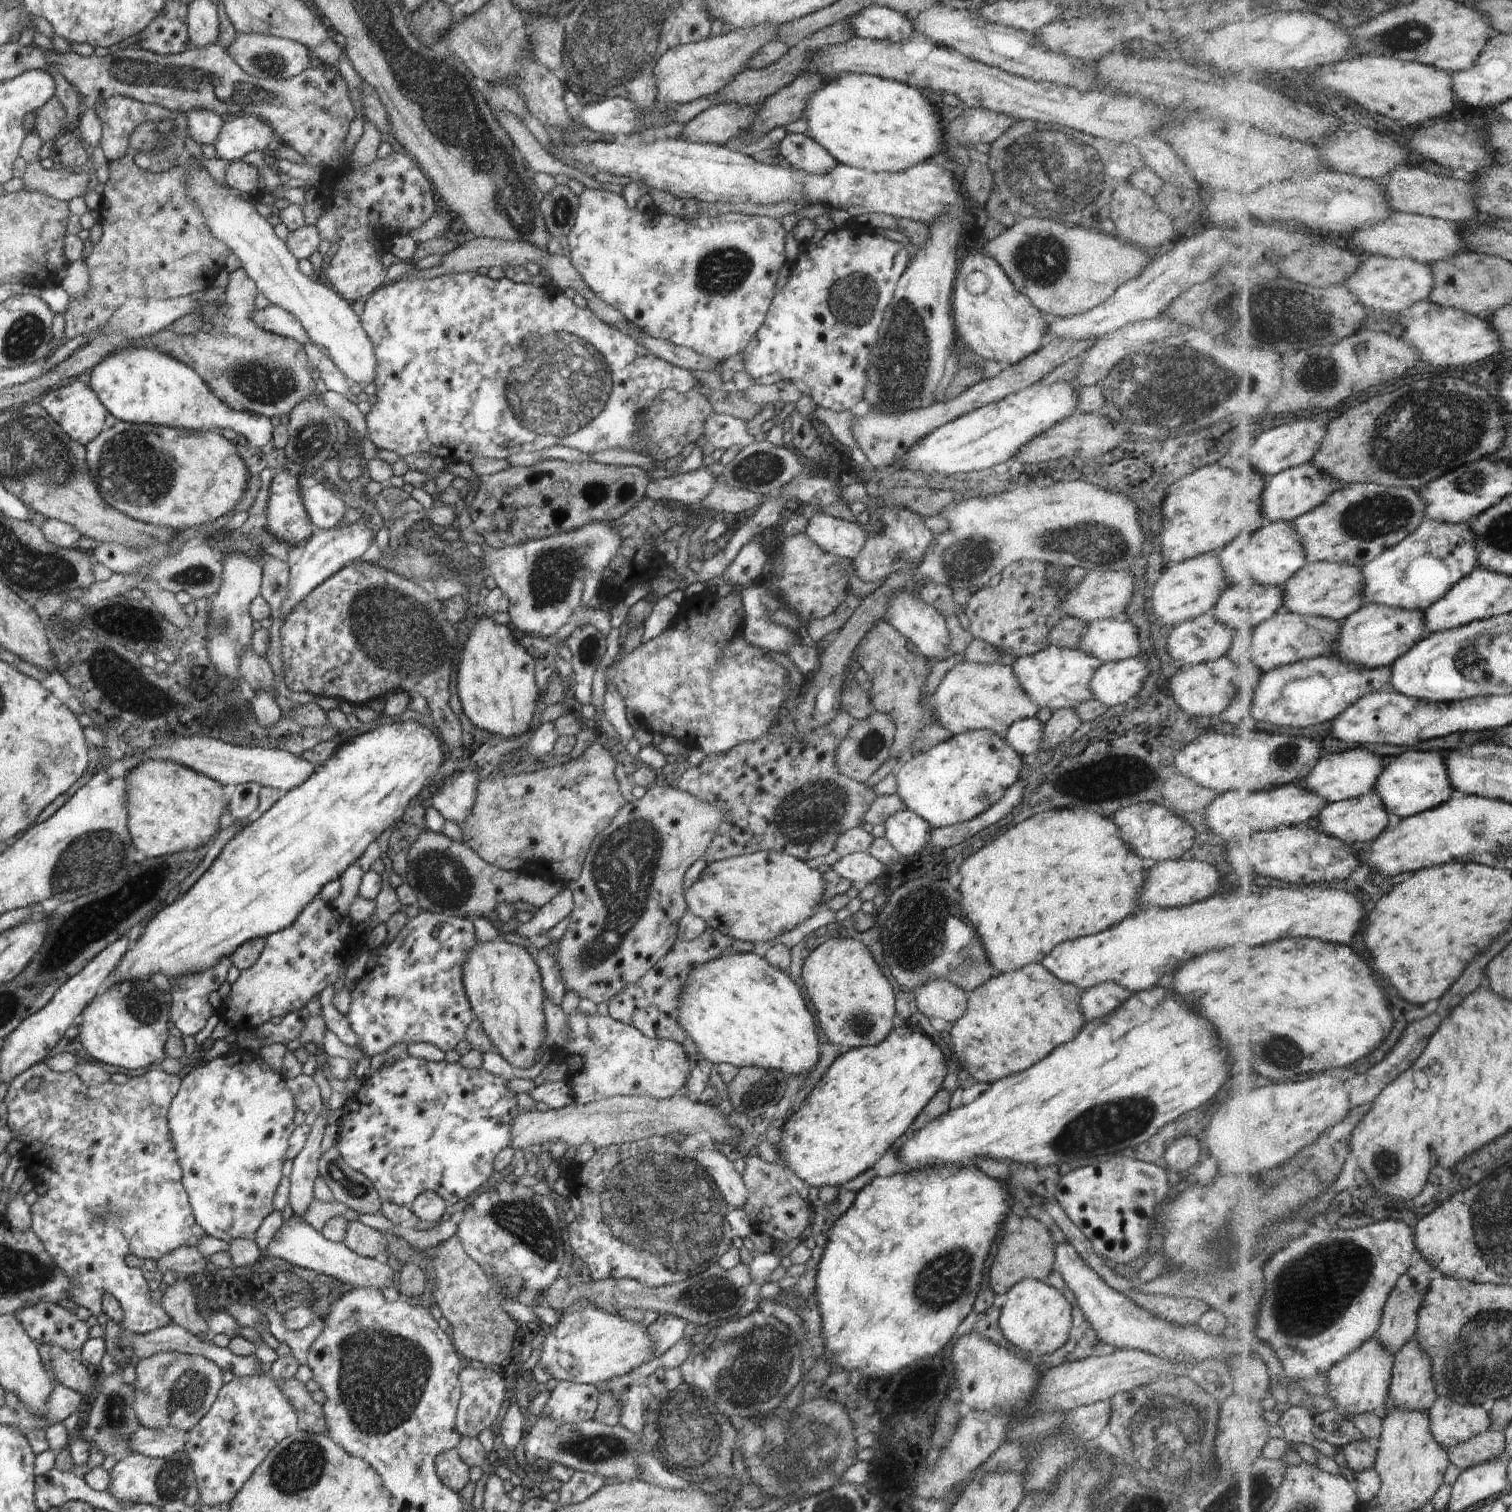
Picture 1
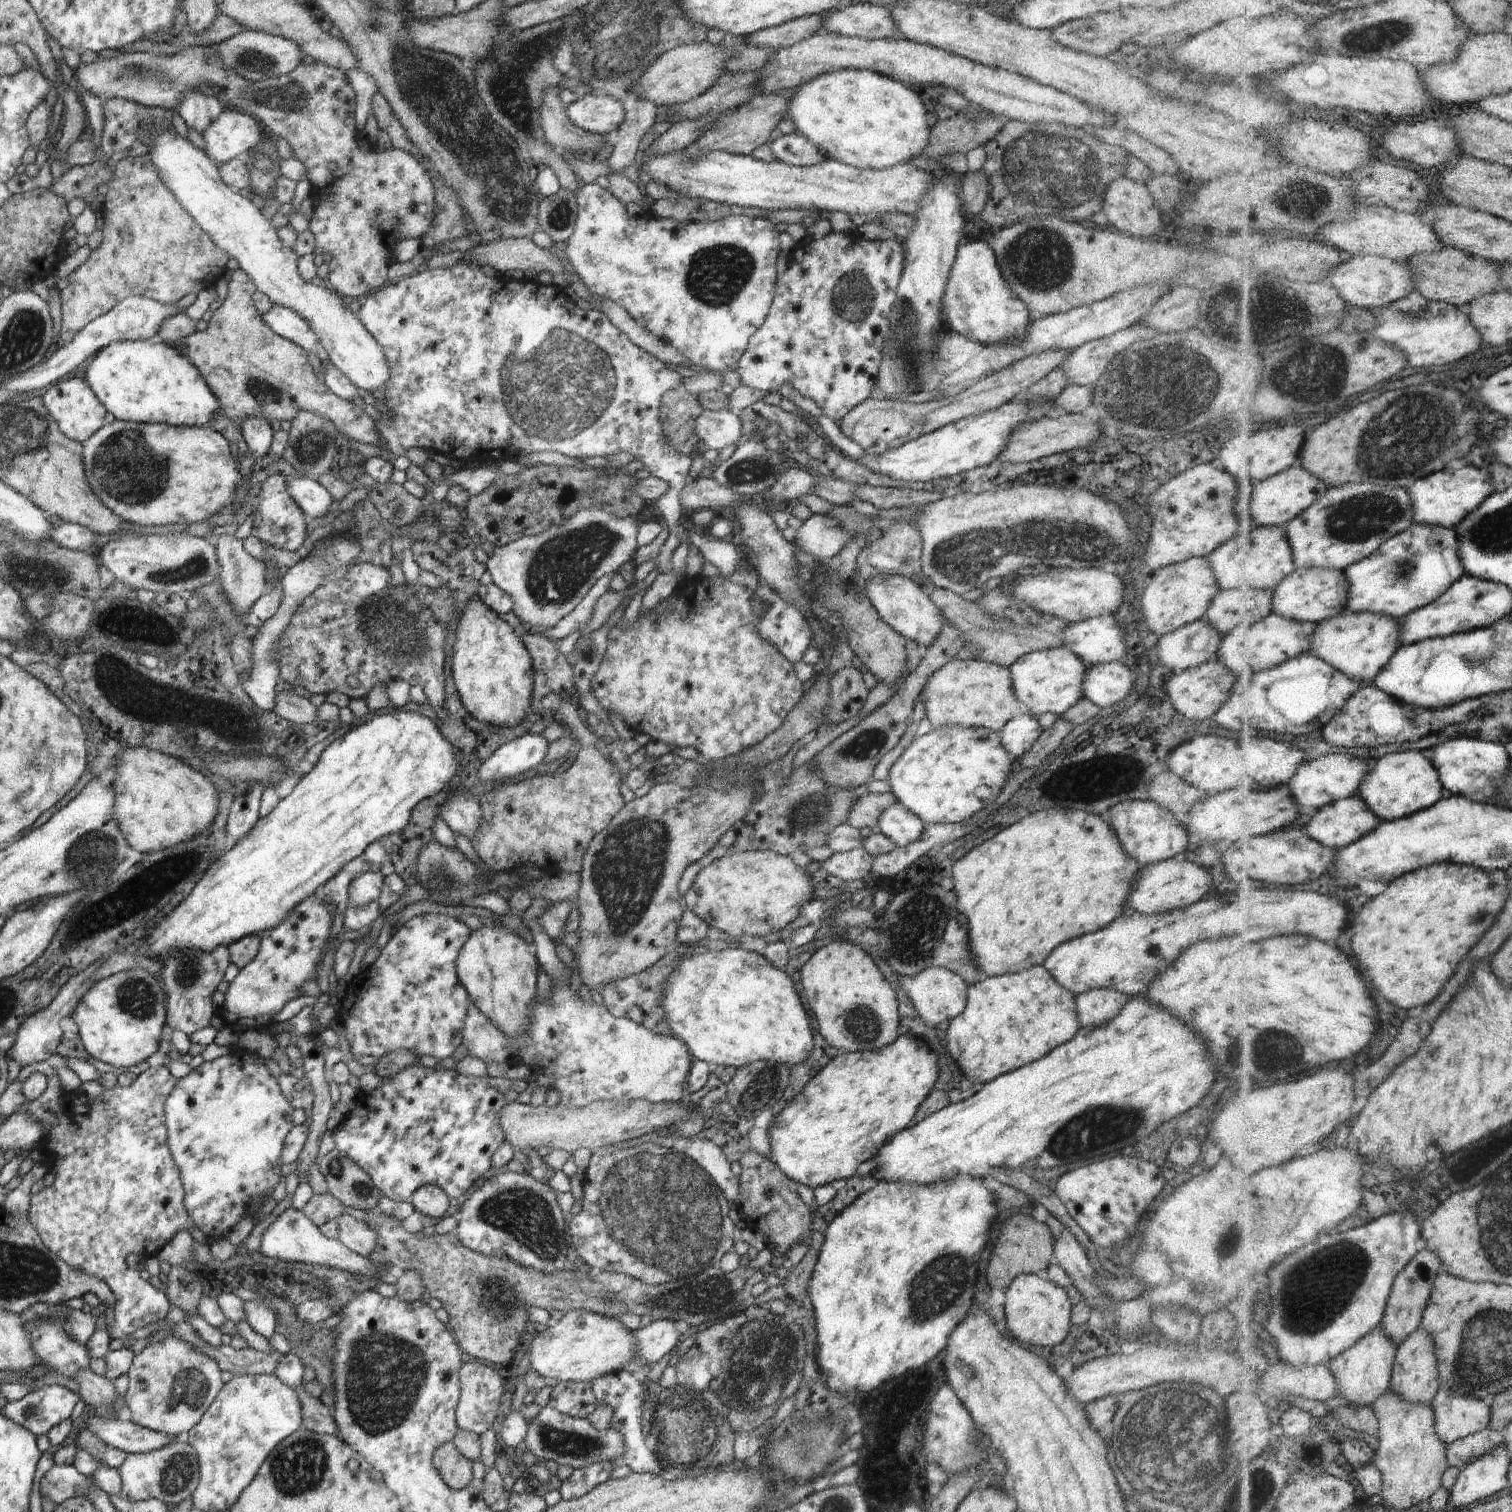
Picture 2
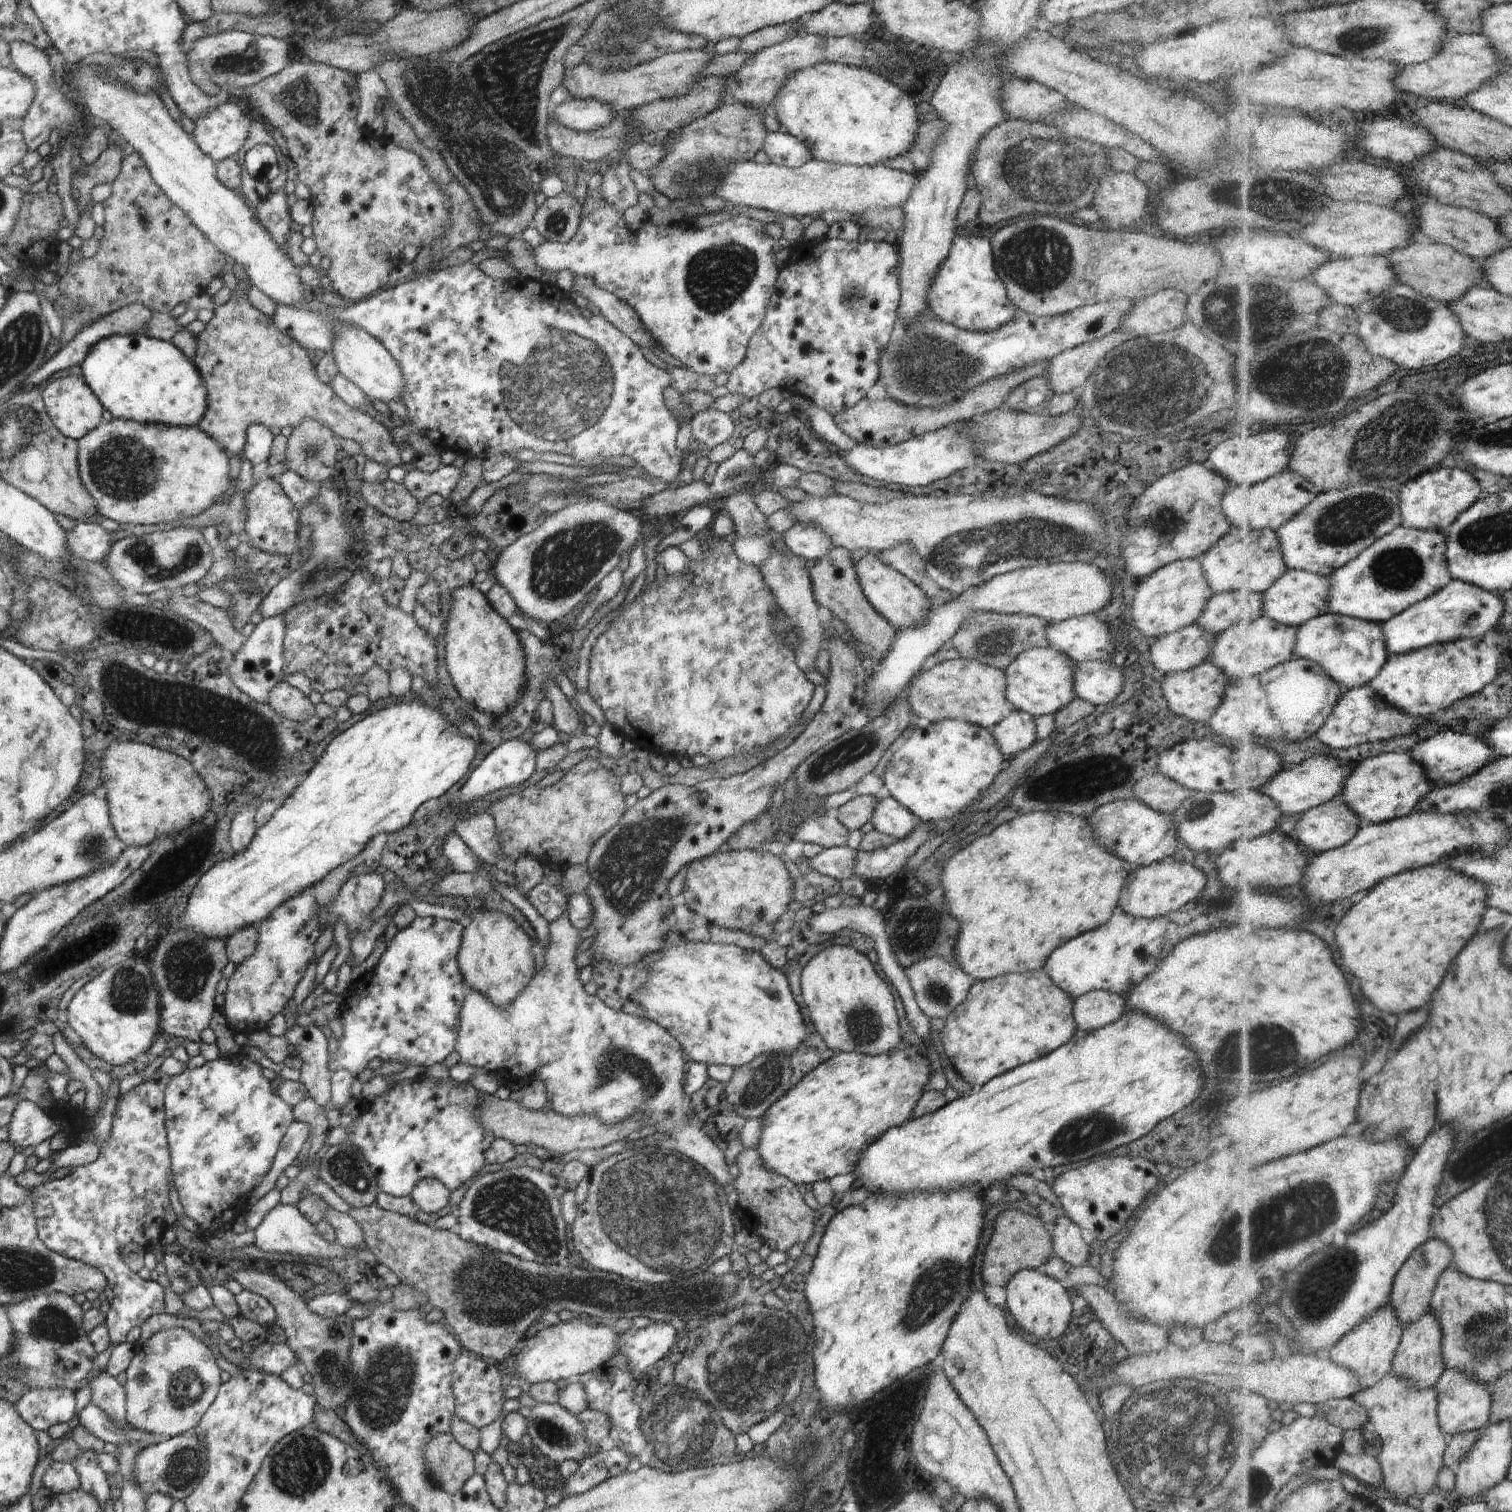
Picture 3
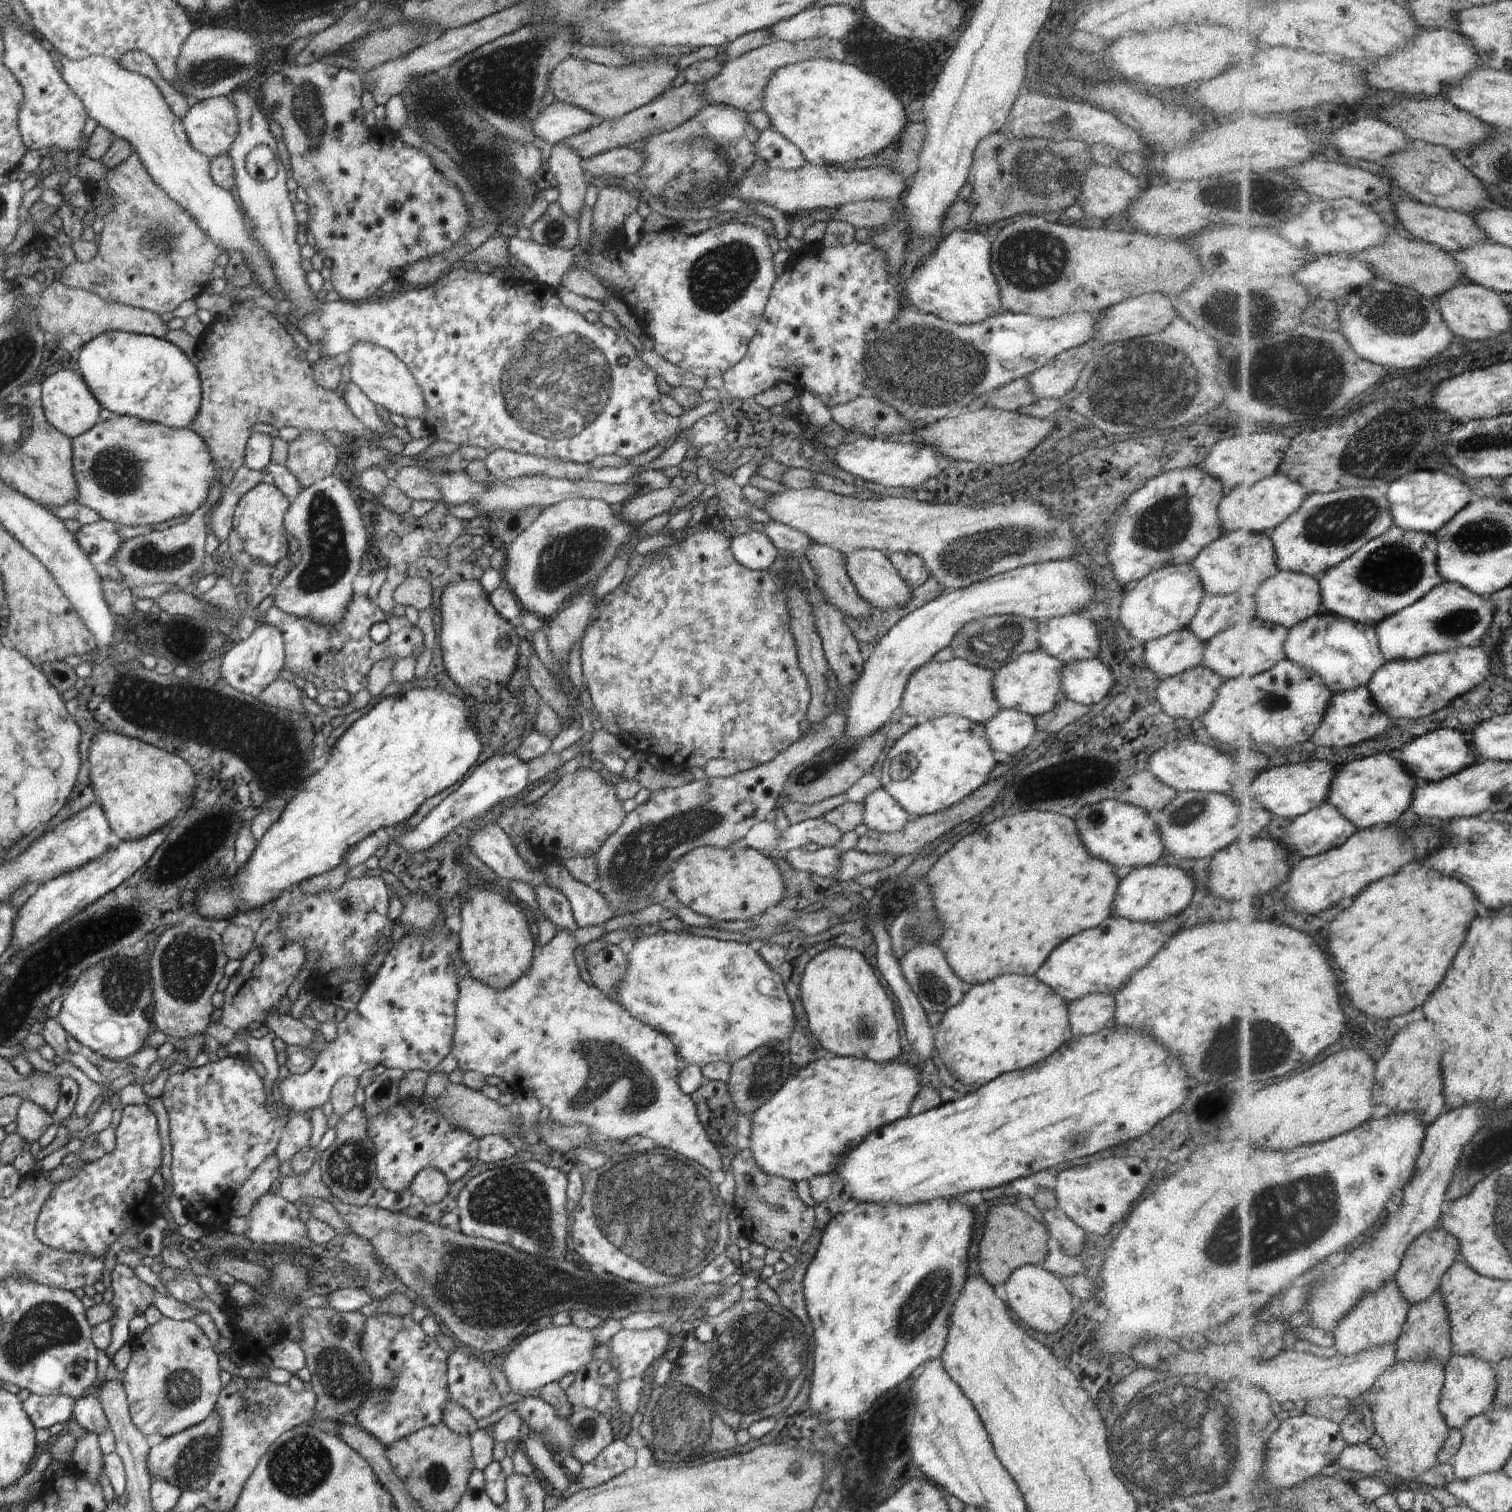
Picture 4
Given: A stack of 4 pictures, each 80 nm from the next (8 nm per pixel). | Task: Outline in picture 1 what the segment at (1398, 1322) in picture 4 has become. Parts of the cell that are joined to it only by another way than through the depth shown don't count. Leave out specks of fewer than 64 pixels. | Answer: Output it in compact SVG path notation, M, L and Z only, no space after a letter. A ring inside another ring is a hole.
M1376 1336L1328 1372L1329 1396L1338 1403L1342 1413L1346 1412L1346 1416L1383 1413L1389 1402L1395 1363L1395 1354Z

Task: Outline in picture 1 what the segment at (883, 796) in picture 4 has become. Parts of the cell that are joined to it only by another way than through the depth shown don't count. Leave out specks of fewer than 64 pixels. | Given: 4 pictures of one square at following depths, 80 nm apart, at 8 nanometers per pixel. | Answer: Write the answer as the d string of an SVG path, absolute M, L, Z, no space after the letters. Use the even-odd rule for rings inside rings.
M907 808L894 812L883 824L886 828L884 837L892 847L908 861L918 862L916 858L928 847L933 827Z

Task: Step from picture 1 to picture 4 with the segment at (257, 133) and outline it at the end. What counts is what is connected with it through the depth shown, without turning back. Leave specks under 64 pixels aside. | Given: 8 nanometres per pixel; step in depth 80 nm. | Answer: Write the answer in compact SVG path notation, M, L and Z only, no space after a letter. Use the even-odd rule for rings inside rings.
M214 97L202 99L190 106L184 120L180 120L185 128L190 144L204 156L213 159L228 155L232 144L239 133L238 109L230 97Z

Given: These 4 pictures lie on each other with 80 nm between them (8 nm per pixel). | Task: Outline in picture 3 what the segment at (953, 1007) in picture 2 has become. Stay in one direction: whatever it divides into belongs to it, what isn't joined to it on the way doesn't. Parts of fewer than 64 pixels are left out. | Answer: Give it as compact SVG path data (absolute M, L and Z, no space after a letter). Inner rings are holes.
M939 956L928 957L910 965L905 970L910 981L918 1007L928 1018L947 1018L958 1004L962 1004L968 996L969 988L976 980L966 974L960 967L950 964Z

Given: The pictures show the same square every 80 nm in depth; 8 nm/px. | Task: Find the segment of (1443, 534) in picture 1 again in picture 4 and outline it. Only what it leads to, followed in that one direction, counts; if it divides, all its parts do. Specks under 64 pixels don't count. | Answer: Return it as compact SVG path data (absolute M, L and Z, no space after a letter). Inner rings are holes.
M1392 527L1320 580L1324 611L1377 627L1446 582L1439 569L1440 546L1436 535Z

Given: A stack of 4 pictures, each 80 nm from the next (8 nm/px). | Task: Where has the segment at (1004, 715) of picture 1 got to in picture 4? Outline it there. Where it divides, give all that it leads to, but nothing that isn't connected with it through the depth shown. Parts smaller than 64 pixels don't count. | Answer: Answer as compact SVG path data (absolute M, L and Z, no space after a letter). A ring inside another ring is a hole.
M955 657L946 662L933 658L921 666L908 679L904 689L898 713L917 717L919 714L928 720L946 715L956 715L985 725L993 716L1002 710L1001 704L993 693L994 671L970 661Z

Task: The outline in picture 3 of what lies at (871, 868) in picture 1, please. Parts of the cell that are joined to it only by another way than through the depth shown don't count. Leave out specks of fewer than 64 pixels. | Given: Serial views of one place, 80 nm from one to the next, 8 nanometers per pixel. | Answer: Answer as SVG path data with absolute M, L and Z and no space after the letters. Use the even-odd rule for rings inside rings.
M851 847L824 849L809 860L809 865L820 874L847 881L855 876L855 862L858 850Z

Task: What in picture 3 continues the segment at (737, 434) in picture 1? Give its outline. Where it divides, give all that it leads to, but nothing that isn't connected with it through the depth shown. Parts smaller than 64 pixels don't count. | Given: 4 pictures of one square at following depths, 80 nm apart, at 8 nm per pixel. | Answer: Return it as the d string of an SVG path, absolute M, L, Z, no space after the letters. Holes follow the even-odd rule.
M707 409L692 415L691 439L705 444L708 449L724 445L726 440L732 440L735 422L723 411Z

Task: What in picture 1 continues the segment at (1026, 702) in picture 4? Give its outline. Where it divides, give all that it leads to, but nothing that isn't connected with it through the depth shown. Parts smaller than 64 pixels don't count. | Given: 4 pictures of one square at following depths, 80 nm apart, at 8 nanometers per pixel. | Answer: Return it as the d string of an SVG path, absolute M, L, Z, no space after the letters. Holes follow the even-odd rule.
M1049 646L1032 656L1018 657L1010 666L1014 676L1022 688L1022 692L1041 708L1048 708L1051 712L1064 708L1074 708L1082 702L1093 700L1090 692L1090 680L1094 672L1102 666L1102 662L1086 652L1066 647Z

